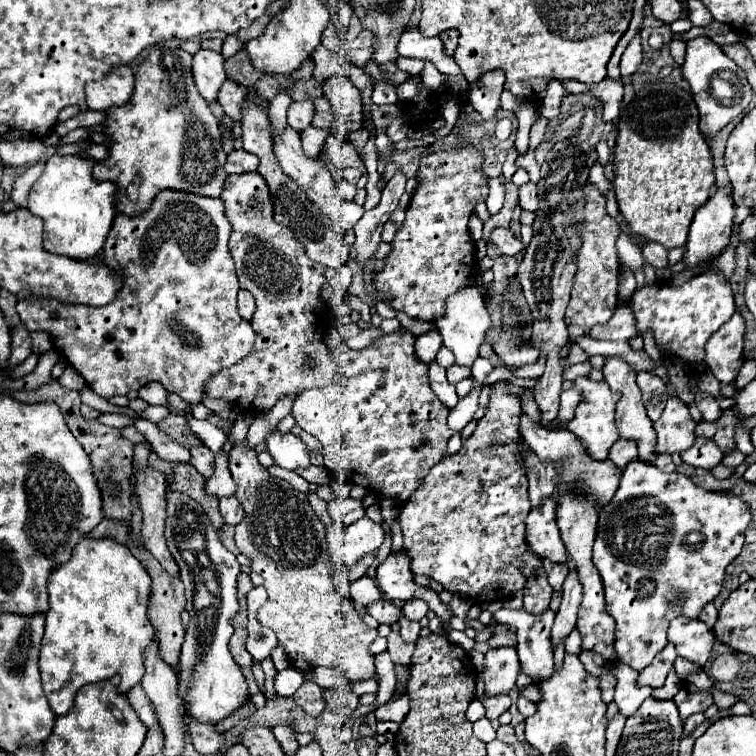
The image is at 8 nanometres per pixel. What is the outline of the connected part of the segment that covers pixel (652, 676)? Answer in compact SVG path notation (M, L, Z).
M667 643L667 647L655 655L653 663L649 667L645 667L639 677L637 677L637 685L639 687L661 687L665 683L665 677L669 673L669 669L673 667L673 661L675 661L677 653L675 653L675 647L671 643Z

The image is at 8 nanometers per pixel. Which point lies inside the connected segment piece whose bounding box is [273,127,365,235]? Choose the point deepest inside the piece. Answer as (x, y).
(312, 174)

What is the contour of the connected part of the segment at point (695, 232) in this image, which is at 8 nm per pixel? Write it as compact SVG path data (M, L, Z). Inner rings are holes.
M731 185L717 187L713 191L711 199L703 207L699 207L699 211L695 213L695 219L691 223L691 231L689 231L687 245L685 245L687 251L685 251L685 257L683 257L683 261L687 263L689 269L699 269L703 261L719 255L727 247L731 231L733 231L733 215L735 215L735 203L733 203Z

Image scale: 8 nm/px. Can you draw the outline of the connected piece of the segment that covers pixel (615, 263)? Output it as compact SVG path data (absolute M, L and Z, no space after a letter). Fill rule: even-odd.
M591 183L585 185L585 223L579 225L583 233L583 245L577 255L577 275L573 281L571 301L567 305L567 323L583 327L587 333L597 323L607 323L617 309L617 281L619 281L619 259L617 259L617 237L619 225L605 211L605 197Z

